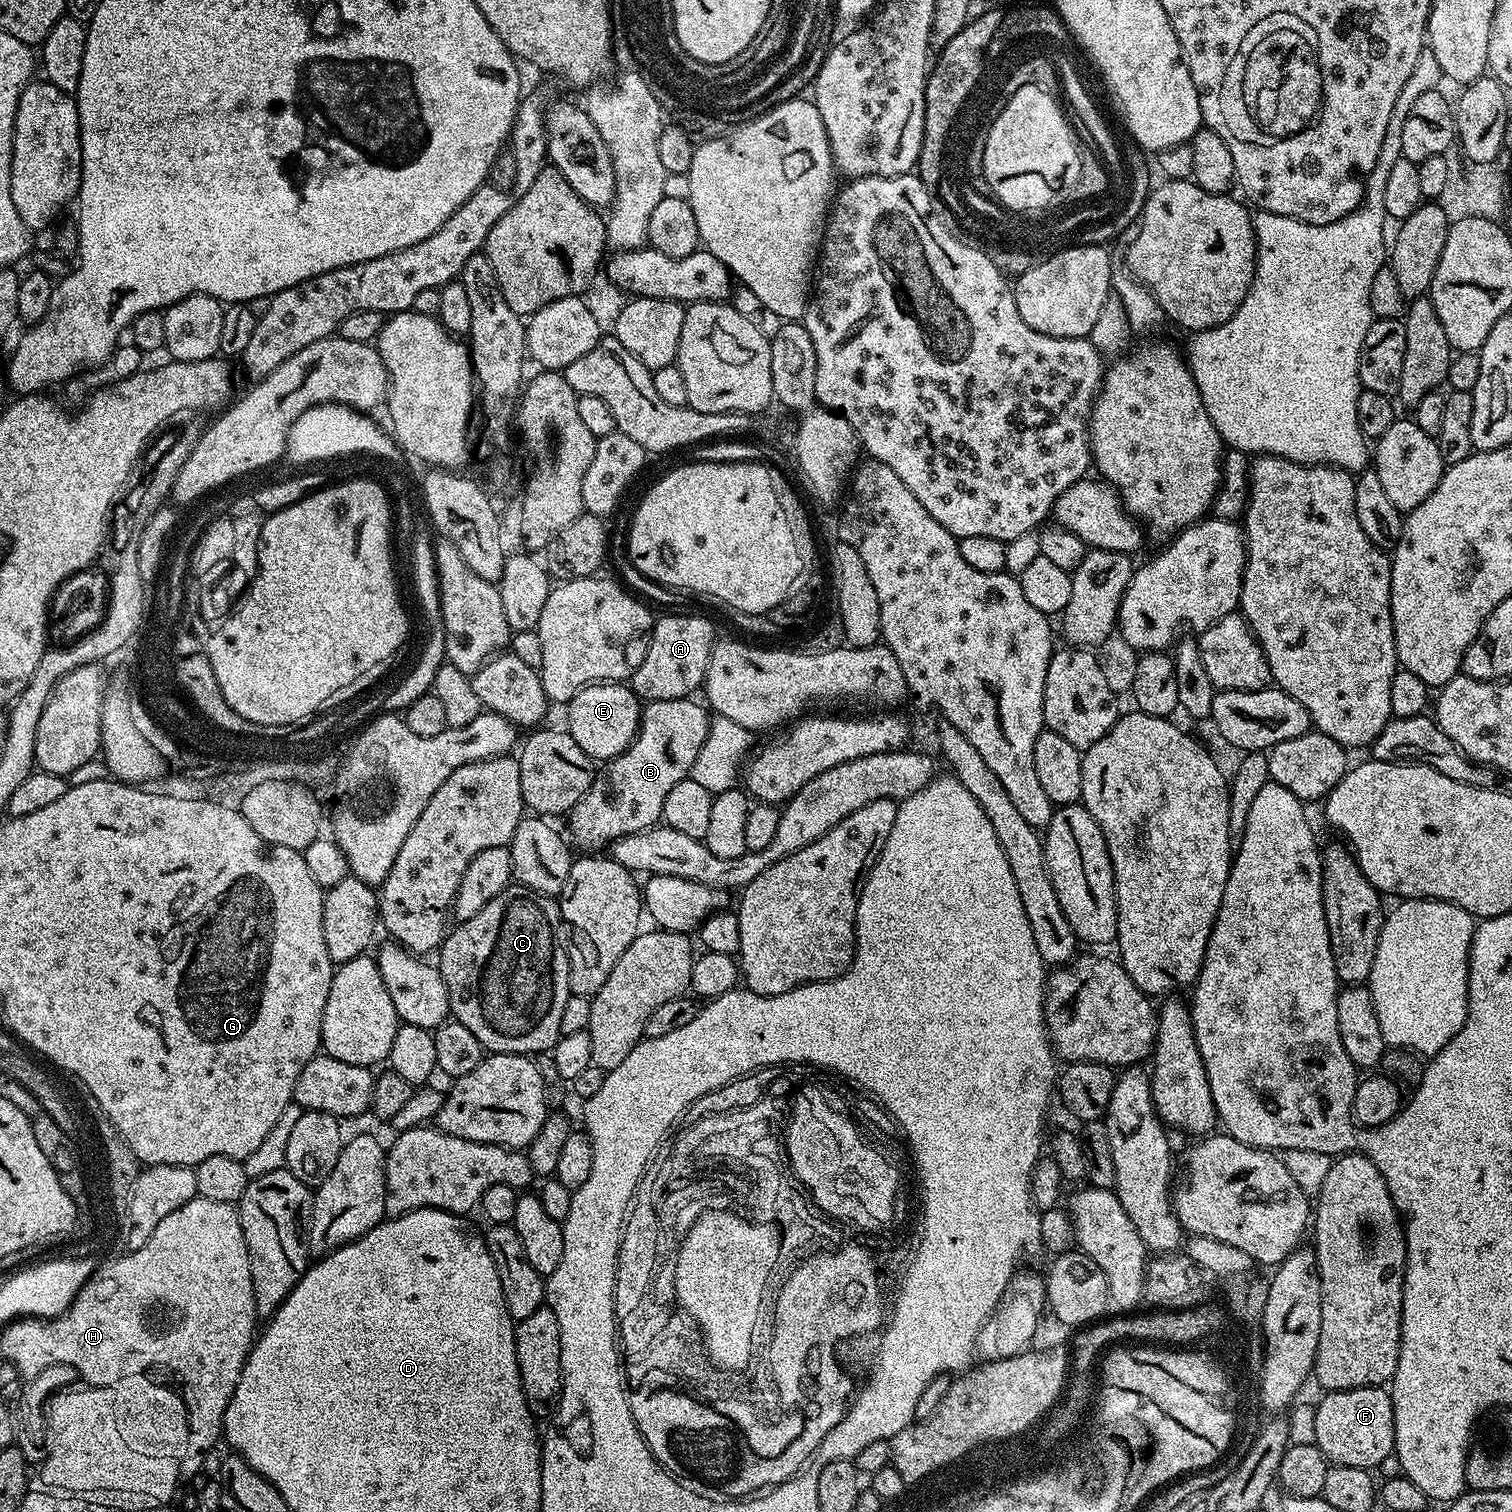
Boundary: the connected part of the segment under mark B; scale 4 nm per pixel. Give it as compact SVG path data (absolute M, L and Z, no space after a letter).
M699 699L683 700L649 700L643 705L640 714L640 728L636 739L621 756L607 761L597 771L596 781L586 790L586 794L573 806L570 813L572 819L571 839L581 844L581 849L596 850L599 844L611 845L613 840L626 834L641 832L647 828L657 827L662 820L662 806L666 802L666 794L674 790L678 782L689 779L694 762L698 758L698 750L702 750L702 742L706 742L710 712Z

